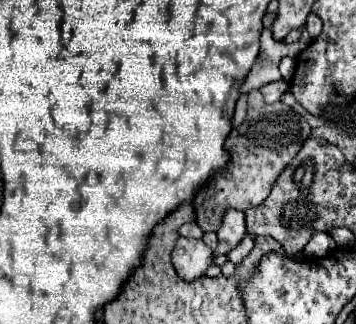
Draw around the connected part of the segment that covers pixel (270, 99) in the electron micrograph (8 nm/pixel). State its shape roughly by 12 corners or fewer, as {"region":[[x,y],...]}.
{"region":[[275,81],[259,87],[267,103],[275,103],[285,93],[287,83]]}

